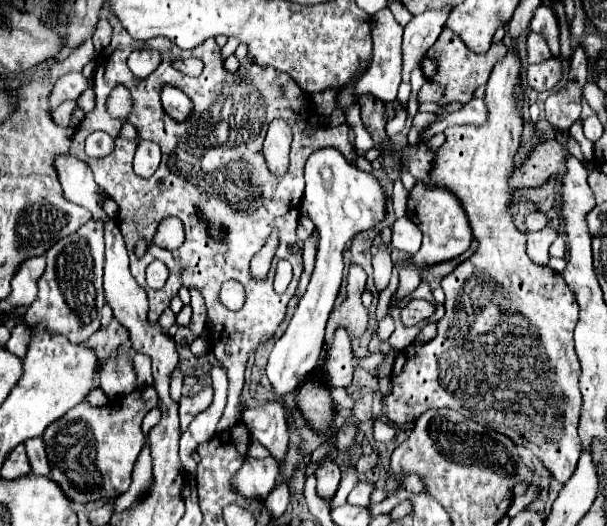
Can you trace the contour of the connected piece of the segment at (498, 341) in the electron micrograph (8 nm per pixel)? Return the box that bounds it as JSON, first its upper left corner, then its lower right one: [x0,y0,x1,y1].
[384,47,582,483]

